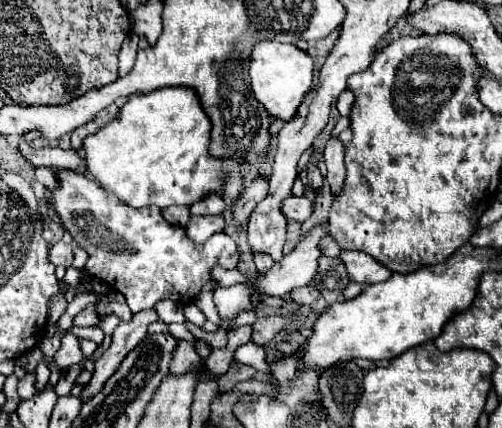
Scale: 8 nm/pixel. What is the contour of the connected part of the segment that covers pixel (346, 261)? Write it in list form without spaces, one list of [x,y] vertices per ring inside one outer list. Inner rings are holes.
[[[340,252],[338,258],[346,266],[350,282],[376,284],[376,282],[384,282],[384,280],[388,280],[392,276],[392,272],[386,266],[378,264],[366,252]]]

